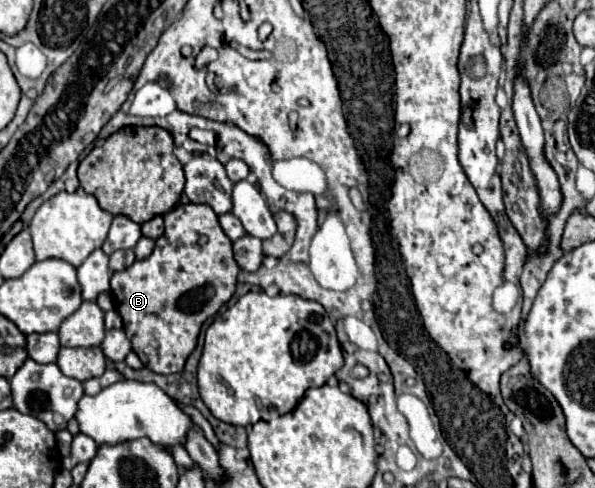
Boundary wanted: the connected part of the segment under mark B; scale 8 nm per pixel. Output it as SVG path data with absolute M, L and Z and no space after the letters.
M176 205L164 215L164 235L156 241L152 255L144 261L134 261L130 269L112 275L112 293L118 313L124 321L126 337L132 341L132 351L154 373L170 375L184 369L188 355L198 343L202 323L216 315L218 309L234 295L238 265L232 255L232 241L218 223L218 215L208 205Z

